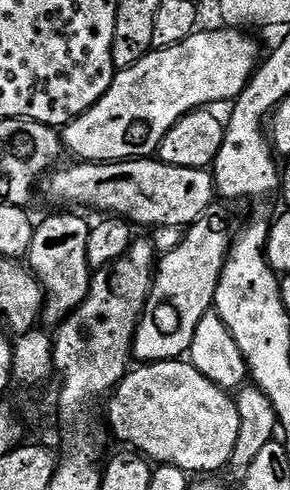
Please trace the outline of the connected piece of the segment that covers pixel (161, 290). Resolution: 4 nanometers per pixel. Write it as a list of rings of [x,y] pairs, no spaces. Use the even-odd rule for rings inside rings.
[[[213,208],[194,225],[187,227],[182,244],[178,244],[174,252],[159,259],[152,291],[132,341],[132,356],[137,363],[170,362],[187,355],[194,340],[194,328],[198,328],[198,320],[202,320],[202,316],[213,309],[218,280],[231,246],[228,218],[219,208]]]

